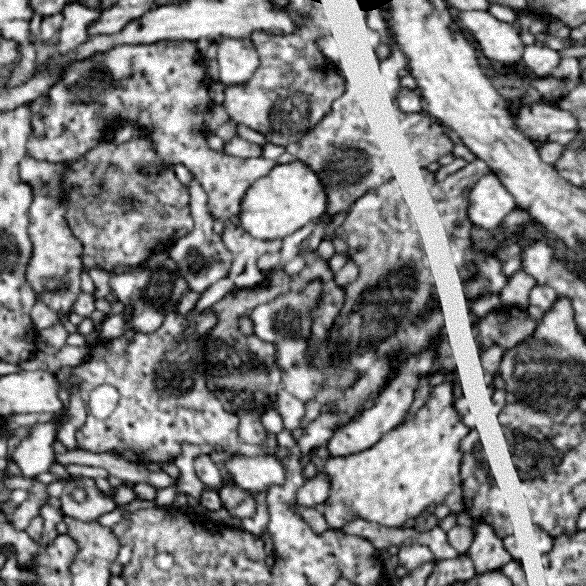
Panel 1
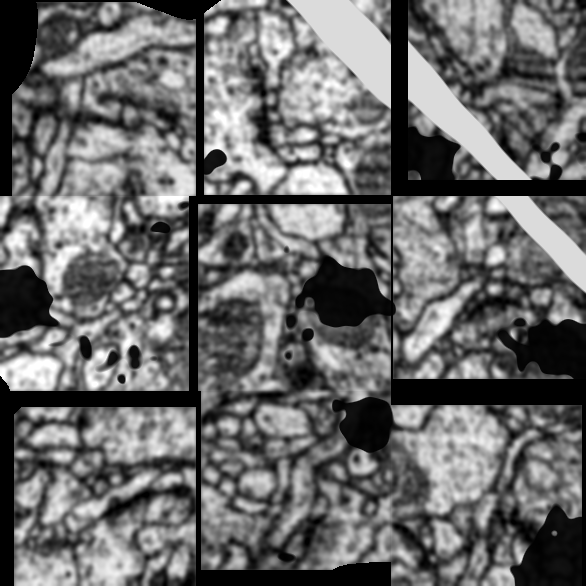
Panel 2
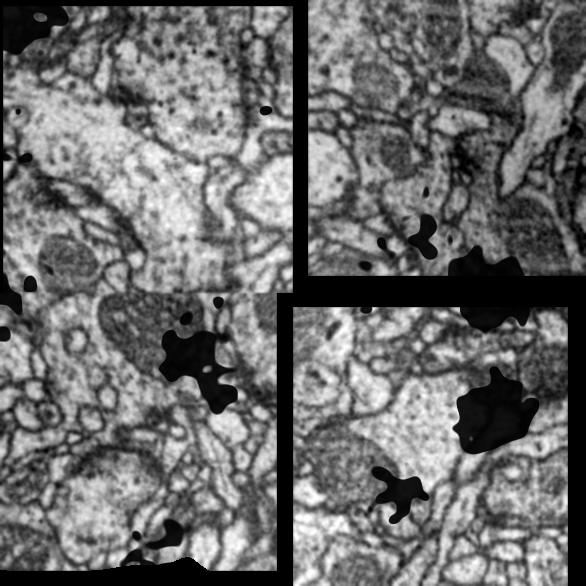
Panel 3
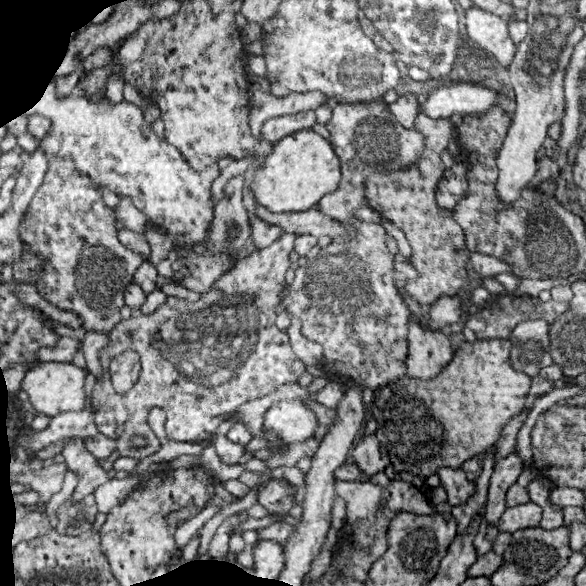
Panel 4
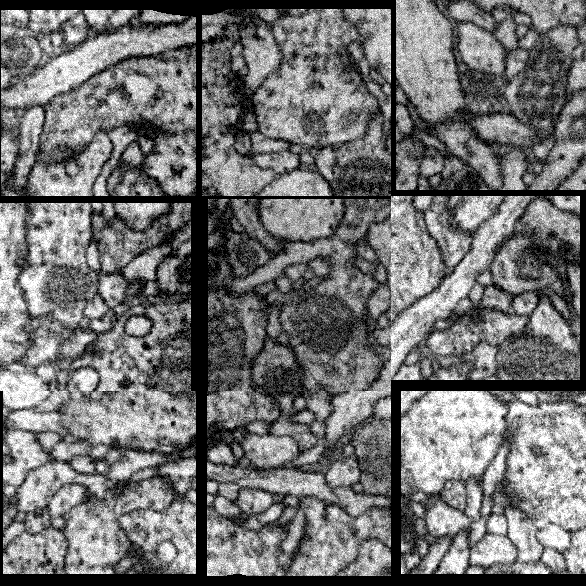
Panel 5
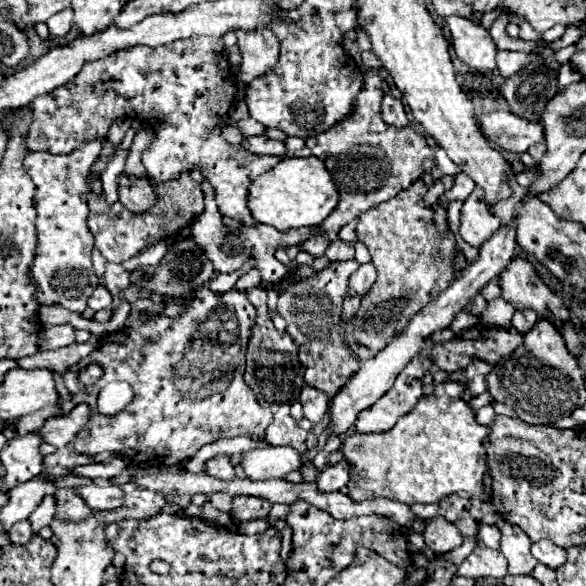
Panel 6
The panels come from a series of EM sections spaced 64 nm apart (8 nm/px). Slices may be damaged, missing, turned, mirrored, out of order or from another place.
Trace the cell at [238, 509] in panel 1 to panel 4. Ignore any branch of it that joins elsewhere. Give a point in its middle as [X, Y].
[275, 498]

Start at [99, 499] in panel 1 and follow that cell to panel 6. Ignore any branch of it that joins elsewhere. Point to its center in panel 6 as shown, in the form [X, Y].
[72, 508]

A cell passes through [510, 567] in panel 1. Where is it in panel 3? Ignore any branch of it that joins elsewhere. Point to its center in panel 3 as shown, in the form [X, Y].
[518, 570]

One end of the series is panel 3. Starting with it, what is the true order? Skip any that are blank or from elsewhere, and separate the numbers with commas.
3, 4, 2, 5, 6, 1

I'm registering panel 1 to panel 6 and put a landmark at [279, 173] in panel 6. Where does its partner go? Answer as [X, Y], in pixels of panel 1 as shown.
[265, 180]

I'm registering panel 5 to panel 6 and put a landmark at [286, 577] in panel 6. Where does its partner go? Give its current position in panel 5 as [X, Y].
[295, 568]

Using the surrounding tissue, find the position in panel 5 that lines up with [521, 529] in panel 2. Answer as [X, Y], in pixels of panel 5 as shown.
[513, 500]

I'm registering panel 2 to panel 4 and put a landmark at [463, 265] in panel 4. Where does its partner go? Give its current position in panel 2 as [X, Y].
[453, 276]

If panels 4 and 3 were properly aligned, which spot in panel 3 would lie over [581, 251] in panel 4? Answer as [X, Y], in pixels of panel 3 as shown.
[571, 256]

